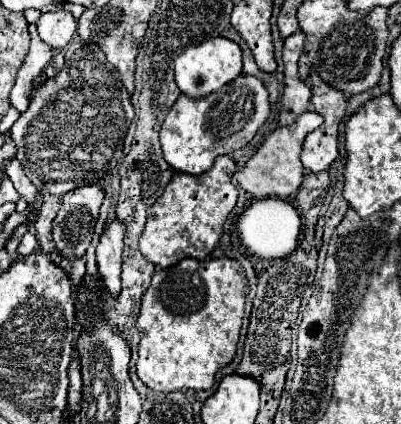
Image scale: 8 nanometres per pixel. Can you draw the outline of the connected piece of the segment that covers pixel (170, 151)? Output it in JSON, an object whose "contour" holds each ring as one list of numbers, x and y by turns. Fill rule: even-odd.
{"contour":[[241,74,233,84,201,98,193,100,185,94,177,98,177,104,169,110,161,126,163,156,177,172,199,176,209,170,217,156,233,154,251,142,257,130,269,116,269,94,261,80]]}

